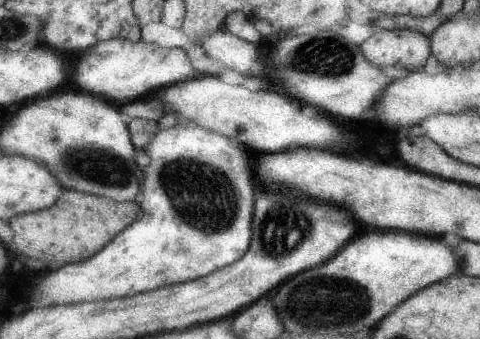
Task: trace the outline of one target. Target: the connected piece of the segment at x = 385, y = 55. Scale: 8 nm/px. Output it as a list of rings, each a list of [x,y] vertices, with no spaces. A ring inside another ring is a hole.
[[[381,29],[361,42],[361,52],[375,66],[421,68],[430,54],[430,38],[413,30]]]

